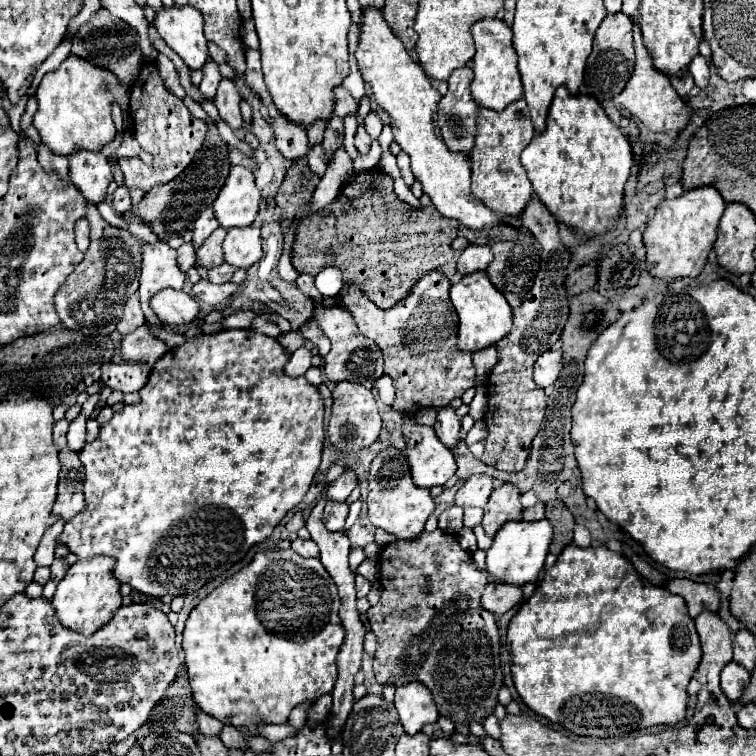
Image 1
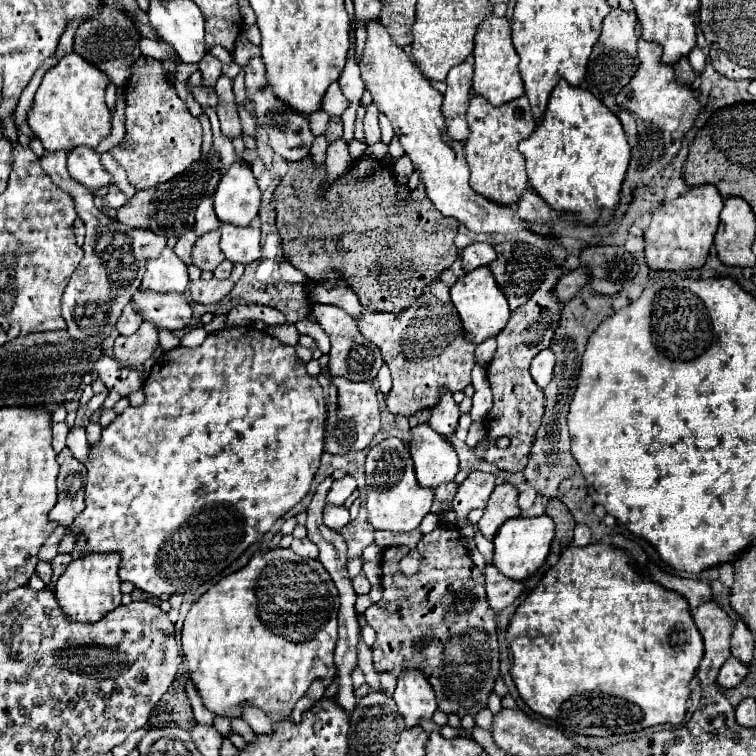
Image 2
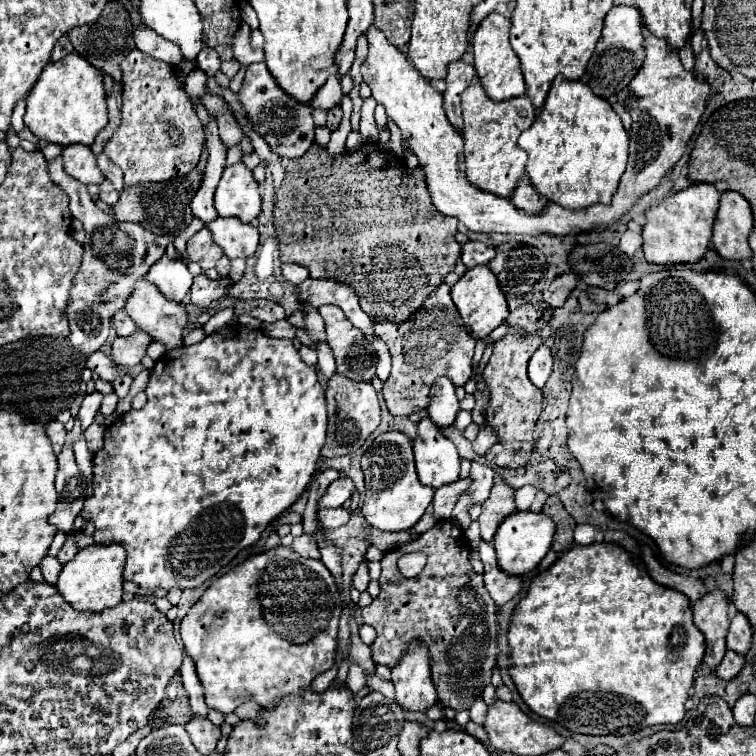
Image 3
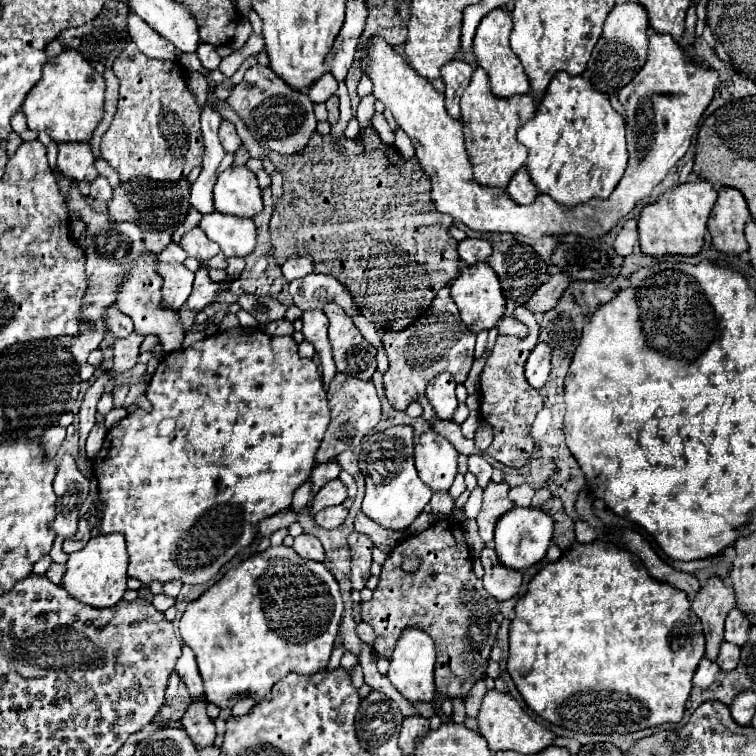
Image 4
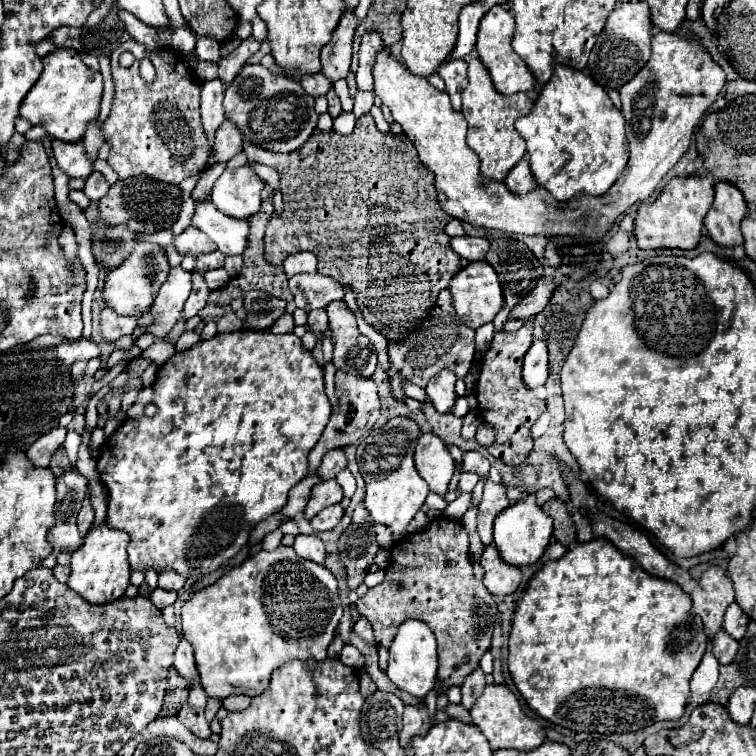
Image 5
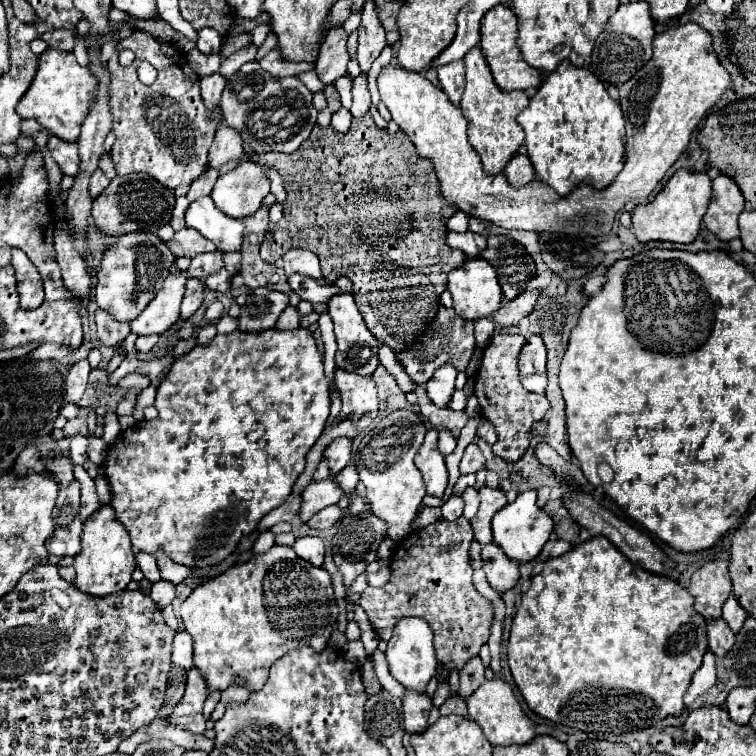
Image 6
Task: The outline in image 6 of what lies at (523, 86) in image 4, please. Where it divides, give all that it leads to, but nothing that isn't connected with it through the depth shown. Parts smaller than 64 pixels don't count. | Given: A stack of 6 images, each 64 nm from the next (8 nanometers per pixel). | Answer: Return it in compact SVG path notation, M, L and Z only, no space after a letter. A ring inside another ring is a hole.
M500 4L500 6L492 8L484 16L482 32L480 32L480 48L482 48L484 56L486 56L486 62L488 62L488 66L492 70L492 76L494 76L496 84L506 92L538 88L542 84L542 72L532 68L524 60L524 56L520 56L516 36L518 36L518 20L516 20L516 14L512 12L512 8L508 8L506 4Z

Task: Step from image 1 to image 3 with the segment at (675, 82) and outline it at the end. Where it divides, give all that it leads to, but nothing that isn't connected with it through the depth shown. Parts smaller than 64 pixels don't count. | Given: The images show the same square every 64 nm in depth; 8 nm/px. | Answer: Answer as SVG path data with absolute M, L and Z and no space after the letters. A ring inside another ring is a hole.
M690 38L686 40L684 48L680 48L678 54L680 54L680 60L682 60L684 68L686 68L686 70L694 70L694 52L692 52L692 42L690 42Z

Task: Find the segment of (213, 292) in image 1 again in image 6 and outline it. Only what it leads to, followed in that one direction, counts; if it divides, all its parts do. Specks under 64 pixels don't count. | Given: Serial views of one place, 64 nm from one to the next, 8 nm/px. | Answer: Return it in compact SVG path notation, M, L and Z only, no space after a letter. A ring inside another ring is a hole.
M194 278L188 280L186 290L184 290L184 300L180 304L180 316L188 320L200 308L202 300L204 300L204 286Z

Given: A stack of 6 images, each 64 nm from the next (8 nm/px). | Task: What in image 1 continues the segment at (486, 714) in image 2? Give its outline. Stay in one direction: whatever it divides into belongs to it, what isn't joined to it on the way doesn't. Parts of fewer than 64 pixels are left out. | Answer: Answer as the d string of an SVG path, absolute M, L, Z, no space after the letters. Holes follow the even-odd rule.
M490 714L490 716L482 718L482 722L480 722L480 724L484 726L484 730L486 730L486 734L488 734L488 736L492 736L492 738L498 738L498 736L500 736L500 728L498 728L498 718L496 718L494 714Z

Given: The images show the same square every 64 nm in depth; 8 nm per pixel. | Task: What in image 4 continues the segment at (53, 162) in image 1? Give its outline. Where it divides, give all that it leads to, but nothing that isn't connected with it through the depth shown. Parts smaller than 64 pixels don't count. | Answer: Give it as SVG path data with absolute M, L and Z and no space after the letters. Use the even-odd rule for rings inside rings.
M76 186L70 188L70 196L68 202L72 206L72 210L84 220L84 224L88 224L88 244L86 244L86 276L88 276L88 290L84 294L82 300L82 316L80 316L80 334L76 338L76 342L70 346L70 352L74 356L74 362L78 368L82 368L86 364L88 352L98 348L106 328L104 328L104 312L108 306L114 304L116 300L116 282L122 274L128 272L130 264L134 262L134 258L142 252L154 252L160 254L170 242L172 236L168 232L148 232L138 228L132 222L112 222L108 220L106 214L98 214L94 212L86 202L84 196L76 190Z

